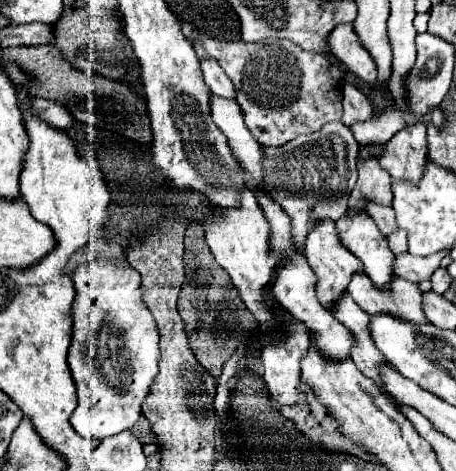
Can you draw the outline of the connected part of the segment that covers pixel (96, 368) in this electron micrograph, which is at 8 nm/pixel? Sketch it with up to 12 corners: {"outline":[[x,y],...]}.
{"outline":[[119,244],[73,272],[71,426],[133,428],[159,332]]}

